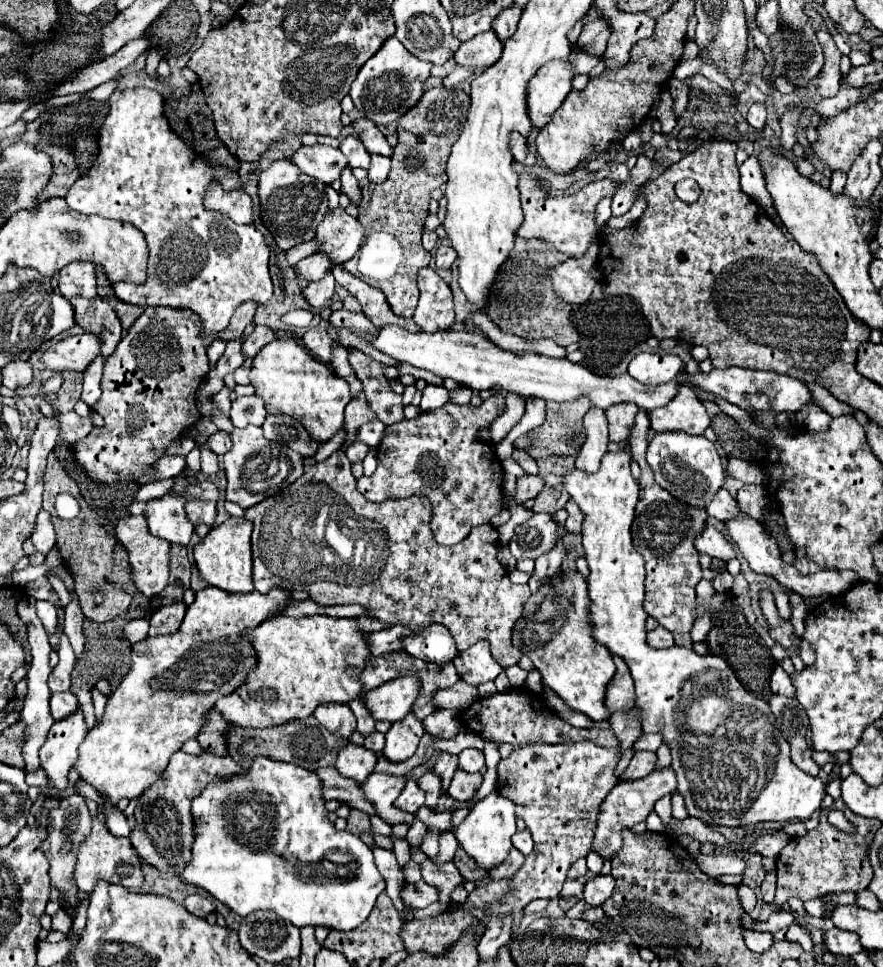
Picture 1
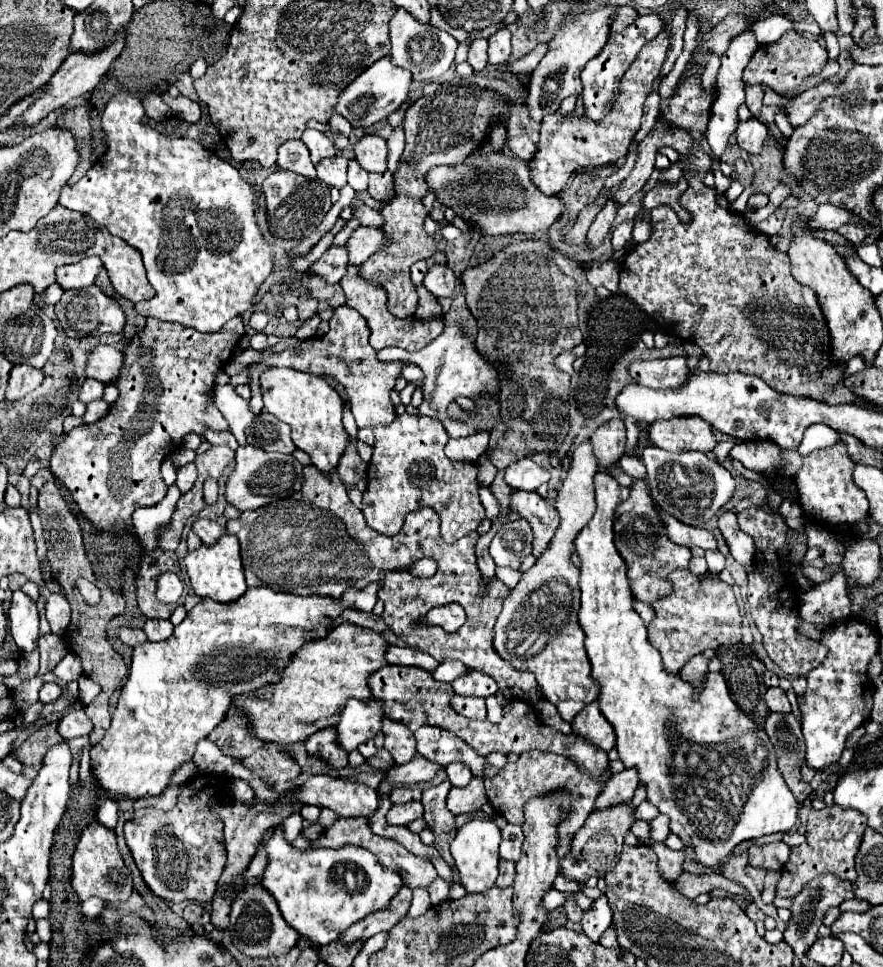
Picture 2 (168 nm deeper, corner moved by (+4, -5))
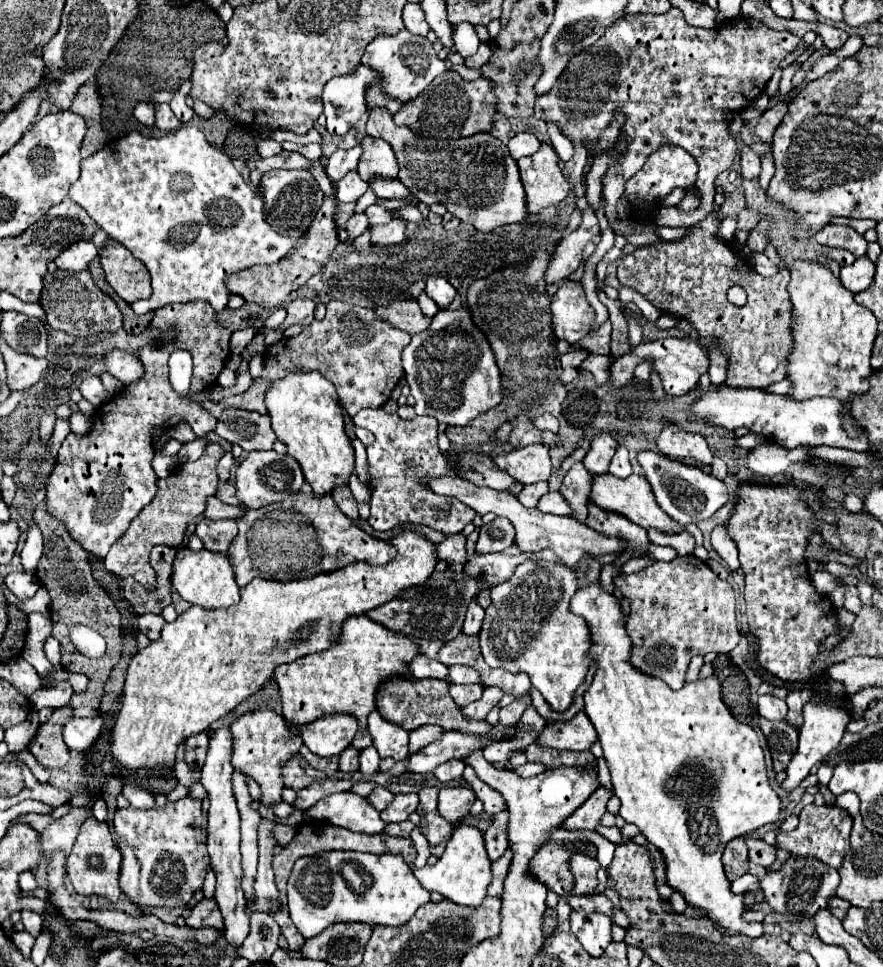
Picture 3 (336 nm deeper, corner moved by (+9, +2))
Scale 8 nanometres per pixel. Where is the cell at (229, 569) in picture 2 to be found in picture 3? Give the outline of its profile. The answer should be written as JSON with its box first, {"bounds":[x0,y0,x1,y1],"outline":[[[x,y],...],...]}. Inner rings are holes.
{"bounds":[172,547,240,609],"outline":[[[182,547],[178,551],[172,565],[172,587],[184,601],[188,601],[190,605],[200,605],[204,609],[224,609],[240,601],[240,587],[236,585],[228,557],[224,557],[222,553],[216,555],[206,549],[192,551],[188,547]]]}

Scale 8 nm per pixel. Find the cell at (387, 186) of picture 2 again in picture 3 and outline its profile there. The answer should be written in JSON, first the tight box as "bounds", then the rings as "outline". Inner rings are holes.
{"bounds":[370,179,420,205],"outline":[[[374,179],[370,183],[370,189],[380,197],[380,199],[406,199],[412,201],[414,205],[418,205],[420,201],[408,191],[408,187],[404,187],[400,181],[392,181],[392,179]]]}

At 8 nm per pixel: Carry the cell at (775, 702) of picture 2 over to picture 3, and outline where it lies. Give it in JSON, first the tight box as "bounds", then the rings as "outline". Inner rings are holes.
{"bounds":[758,695,786,721],"outline":[[[760,695],[758,697],[758,713],[768,721],[782,721],[786,719],[786,701],[774,697],[774,695]]]}

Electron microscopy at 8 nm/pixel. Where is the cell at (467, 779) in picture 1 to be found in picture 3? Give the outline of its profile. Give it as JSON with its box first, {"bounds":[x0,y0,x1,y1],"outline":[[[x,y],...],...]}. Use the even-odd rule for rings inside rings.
{"bounds":[438,787,476,823],"outline":[[[446,787],[440,789],[438,795],[438,813],[444,817],[448,823],[458,823],[462,817],[468,815],[470,805],[474,803],[476,795],[468,787]]]}

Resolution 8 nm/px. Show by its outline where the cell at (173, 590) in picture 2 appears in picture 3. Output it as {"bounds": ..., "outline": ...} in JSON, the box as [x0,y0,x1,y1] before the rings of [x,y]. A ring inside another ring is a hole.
{"bounds":[104,443,222,587],"outline":[[[210,443],[206,447],[206,453],[194,461],[194,463],[182,463],[176,473],[172,473],[166,479],[158,479],[158,493],[154,499],[132,519],[128,531],[110,547],[104,567],[106,571],[118,575],[118,577],[134,577],[142,585],[152,587],[156,583],[156,573],[152,573],[152,567],[148,563],[150,551],[156,545],[180,545],[184,531],[192,519],[196,519],[206,509],[206,499],[216,493],[218,487],[218,475],[216,465],[222,457],[222,449],[218,443]]]}

